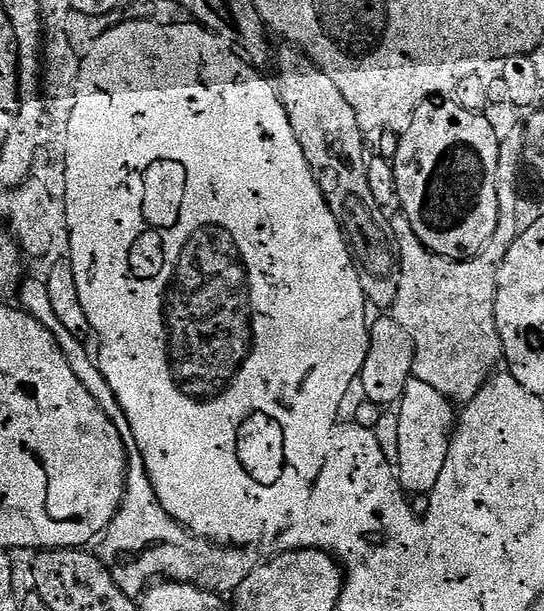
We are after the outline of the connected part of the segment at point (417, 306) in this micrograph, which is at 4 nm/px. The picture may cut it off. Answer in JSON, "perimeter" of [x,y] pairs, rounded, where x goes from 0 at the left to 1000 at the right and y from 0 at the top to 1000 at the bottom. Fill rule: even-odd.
{"perimeter":[[[739,352],[721,358],[715,388],[741,440],[739,471],[724,501],[763,576],[756,602],[761,622],[789,627],[796,640],[811,640],[831,660],[868,656],[925,583],[910,534],[917,427],[897,417],[835,430],[807,421],[772,398],[752,358]]]}

